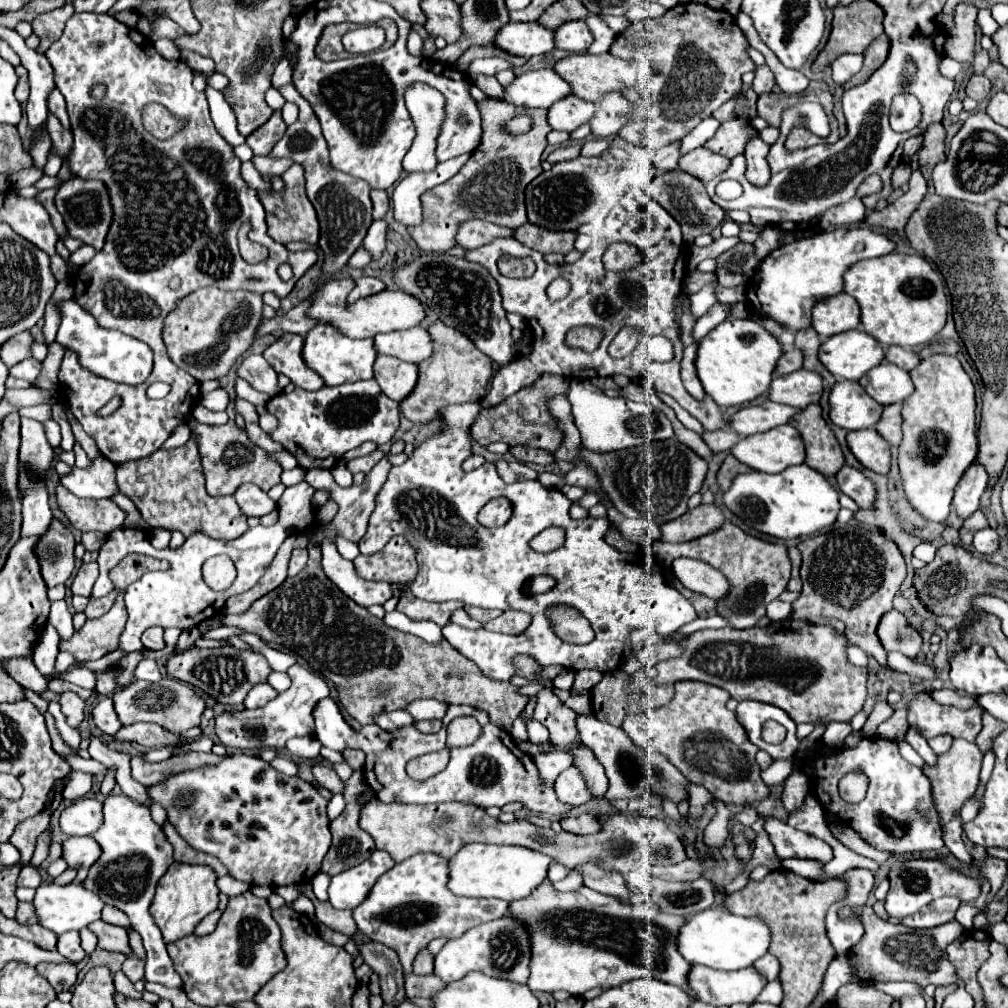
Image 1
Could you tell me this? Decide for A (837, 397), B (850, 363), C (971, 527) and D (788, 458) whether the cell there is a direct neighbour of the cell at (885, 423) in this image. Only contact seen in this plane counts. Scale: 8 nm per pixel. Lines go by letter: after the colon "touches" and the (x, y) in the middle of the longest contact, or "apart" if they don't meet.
A: touches (880, 416)
B: apart
C: apart
D: apart

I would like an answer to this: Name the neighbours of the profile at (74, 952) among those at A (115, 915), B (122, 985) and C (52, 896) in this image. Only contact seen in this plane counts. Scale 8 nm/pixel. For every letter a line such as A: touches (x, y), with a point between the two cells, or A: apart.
A: apart
B: apart
C: touches (68, 931)

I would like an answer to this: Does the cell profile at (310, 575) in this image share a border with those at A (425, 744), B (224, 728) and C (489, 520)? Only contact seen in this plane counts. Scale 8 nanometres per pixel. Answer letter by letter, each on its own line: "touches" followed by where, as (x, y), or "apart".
A: touches (482, 711)
B: touches (316, 672)
C: apart

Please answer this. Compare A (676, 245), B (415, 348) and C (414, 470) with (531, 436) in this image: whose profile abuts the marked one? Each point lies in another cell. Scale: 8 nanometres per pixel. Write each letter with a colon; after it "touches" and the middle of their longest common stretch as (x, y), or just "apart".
A: touches (527, 386)
B: apart
C: touches (473, 423)

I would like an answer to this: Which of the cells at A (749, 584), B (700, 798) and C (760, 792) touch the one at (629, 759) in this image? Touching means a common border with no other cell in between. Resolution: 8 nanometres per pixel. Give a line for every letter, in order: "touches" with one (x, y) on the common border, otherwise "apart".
A: apart
B: touches (686, 789)
C: touches (672, 764)

